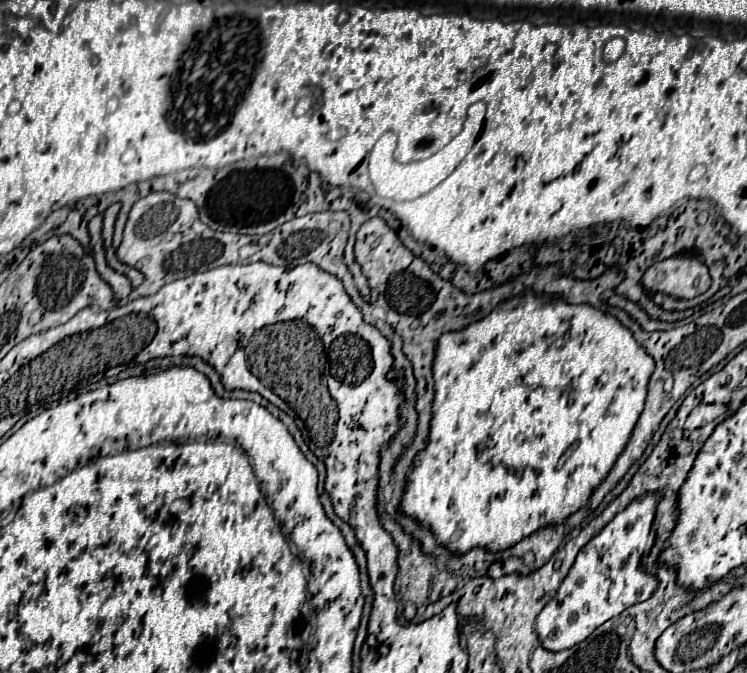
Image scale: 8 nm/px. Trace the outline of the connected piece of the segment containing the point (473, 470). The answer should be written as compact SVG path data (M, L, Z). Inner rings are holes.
M526 292L526 296L516 296L514 300L502 302L488 318L484 318L484 320L480 320L480 322L476 322L476 324L466 326L462 332L444 334L444 336L438 340L438 350L436 350L436 360L434 360L436 396L434 396L434 420L432 420L432 424L430 424L430 442L428 442L426 450L422 450L422 452L418 454L416 464L414 464L414 470L412 470L410 476L408 476L408 488L406 488L406 492L404 492L404 496L402 496L402 504L400 504L402 512L408 514L408 516L412 516L412 518L416 518L416 520L420 520L424 526L430 526L432 532L434 532L434 536L436 536L436 540L438 540L438 544L444 544L444 546L446 546L450 552L454 552L454 554L464 554L464 552L468 552L468 550L474 548L474 546L490 548L492 552L504 550L504 548L516 544L520 538L530 536L530 532L536 532L538 528L542 528L542 524L558 524L558 520L566 520L566 516L570 516L570 512L576 512L576 510L590 498L590 494L594 492L594 488L604 480L604 476L606 476L608 470L612 468L616 456L618 456L618 454L622 452L622 448L626 446L626 440L630 438L630 432L632 432L632 428L634 428L634 424L636 424L636 420L638 420L638 416L640 416L640 412L642 412L642 404L644 404L644 398L646 398L646 384L648 384L650 372L654 372L654 360L644 352L642 346L636 344L632 332L630 332L628 328L622 328L622 324L618 324L616 318L612 318L612 316L608 316L608 314L604 314L604 312L600 312L600 310L588 306L588 304L572 306L572 304L566 304L564 300L552 300L552 298L548 298L548 296L534 296L532 292ZM572 446L574 446L572 454L570 454L568 460L560 466L562 454L564 454L566 450L570 450Z

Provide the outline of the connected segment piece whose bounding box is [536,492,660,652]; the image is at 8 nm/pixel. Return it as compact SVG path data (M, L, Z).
M658 492L638 496L578 552L556 596L536 618L536 634L546 650L558 652L572 648L626 608L652 598L660 582L654 574L642 570L642 560L656 544L656 532L652 528L656 506Z

